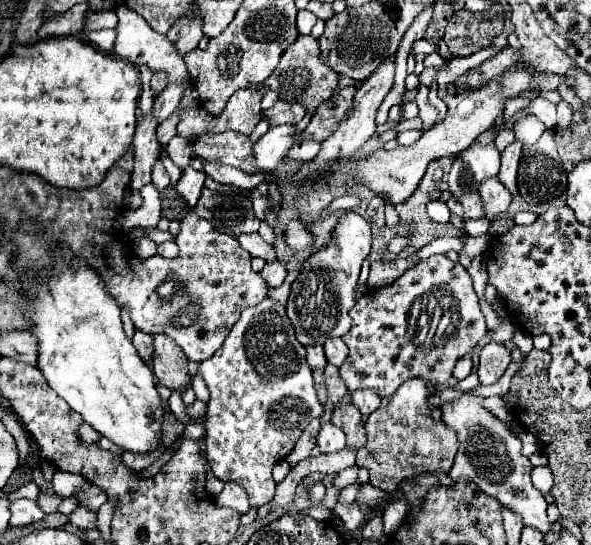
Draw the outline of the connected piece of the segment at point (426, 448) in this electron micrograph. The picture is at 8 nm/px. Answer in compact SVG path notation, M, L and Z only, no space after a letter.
M408 379L398 387L396 395L382 399L380 407L366 419L368 443L356 455L356 465L370 471L370 483L384 491L396 491L400 481L422 471L450 473L452 461L458 451L458 437L440 421L432 419L426 405L426 381Z

